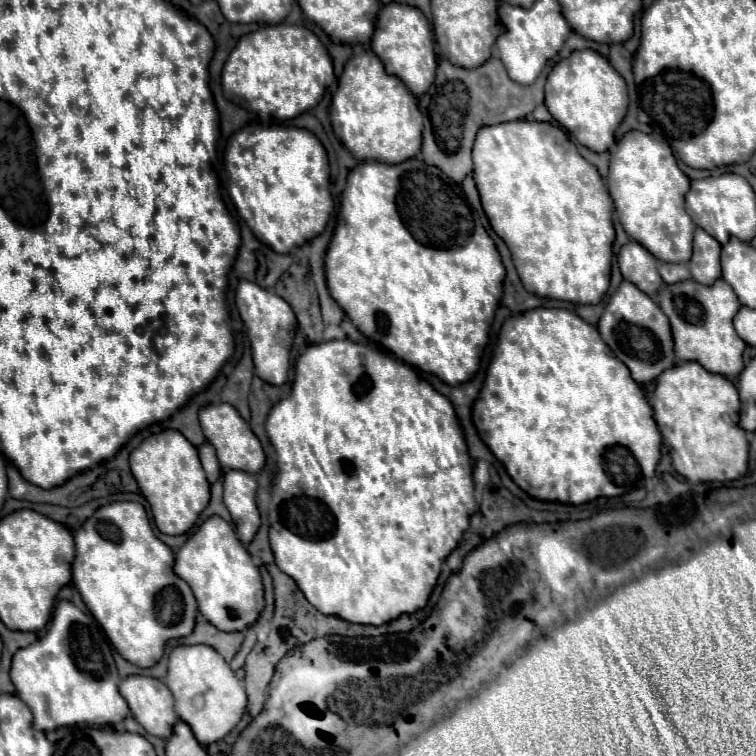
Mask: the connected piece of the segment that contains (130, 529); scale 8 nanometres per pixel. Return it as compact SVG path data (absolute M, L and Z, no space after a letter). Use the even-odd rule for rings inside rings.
M118 501L96 509L74 533L76 559L72 563L72 583L80 591L86 607L102 625L116 651L136 667L154 667L164 655L170 639L186 637L196 625L196 599L190 587L172 571L174 553L152 531L146 509L136 501Z

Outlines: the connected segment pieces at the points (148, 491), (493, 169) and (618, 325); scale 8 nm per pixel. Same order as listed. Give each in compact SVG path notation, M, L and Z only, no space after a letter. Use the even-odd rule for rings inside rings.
M174 429L150 435L130 455L130 469L150 503L156 527L166 535L186 533L210 503L210 483L198 459L198 449Z
M528 119L482 127L476 135L472 157L474 181L480 191L482 207L496 235L508 245L524 289L538 297L578 305L600 303L610 287L614 205L596 167L578 153L576 145L562 129Z
M622 281L618 291L606 303L598 321L598 331L604 343L630 369L632 379L640 385L654 381L664 369L676 365L668 317L664 317L658 303L654 303L646 293L640 293L640 289L636 289L630 281Z

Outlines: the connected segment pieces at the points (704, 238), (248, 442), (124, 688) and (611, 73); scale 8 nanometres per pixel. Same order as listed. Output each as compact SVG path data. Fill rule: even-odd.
M696 227L694 255L688 261L688 269L694 281L700 281L702 285L712 285L712 281L720 279L720 249L722 245L712 235Z
M218 403L218 405L208 405L200 411L200 425L206 435L206 439L216 447L218 461L224 469L240 469L246 473L260 473L266 455L262 451L262 445L258 437L252 433L250 425L238 415L238 411L230 403Z
M130 675L120 681L120 693L146 733L160 739L168 739L172 735L172 727L178 717L174 713L172 693L162 681L154 677Z
M592 49L574 51L554 65L544 91L548 111L580 145L596 153L604 153L612 147L614 133L628 109L628 91L626 81L606 57Z

